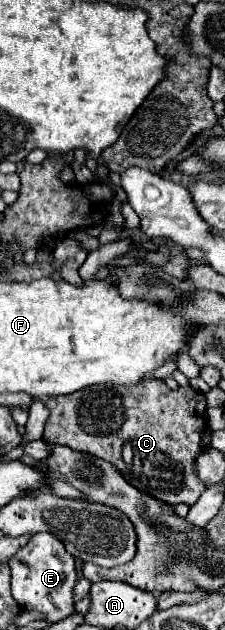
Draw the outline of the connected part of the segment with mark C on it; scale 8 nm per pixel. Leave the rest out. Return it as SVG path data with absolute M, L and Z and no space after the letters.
M148 376L142 384L100 384L98 388L84 388L82 392L74 392L70 396L50 396L46 398L46 406L50 408L50 420L44 430L44 440L52 444L66 444L74 450L82 450L112 462L122 476L142 492L164 500L168 504L194 504L204 492L204 484L198 480L194 472L194 458L202 450L200 434L206 426L206 398L202 392L188 388L170 390L164 380Z

